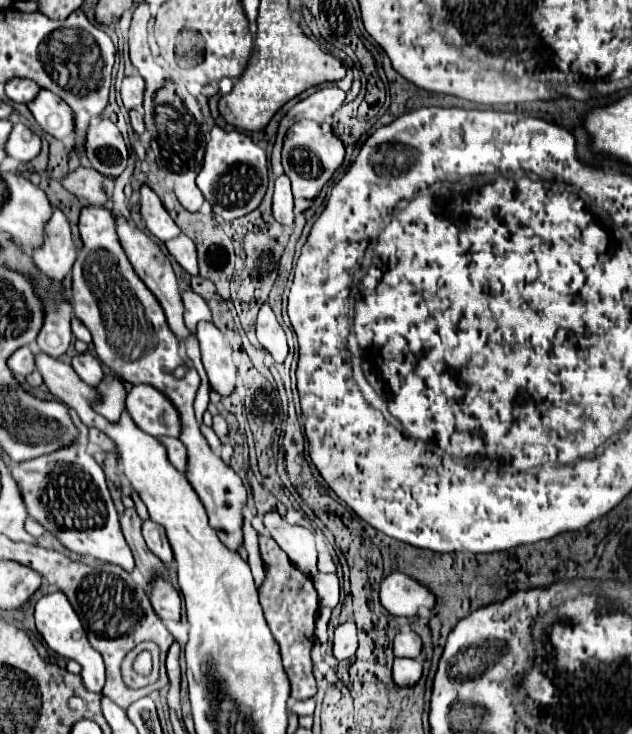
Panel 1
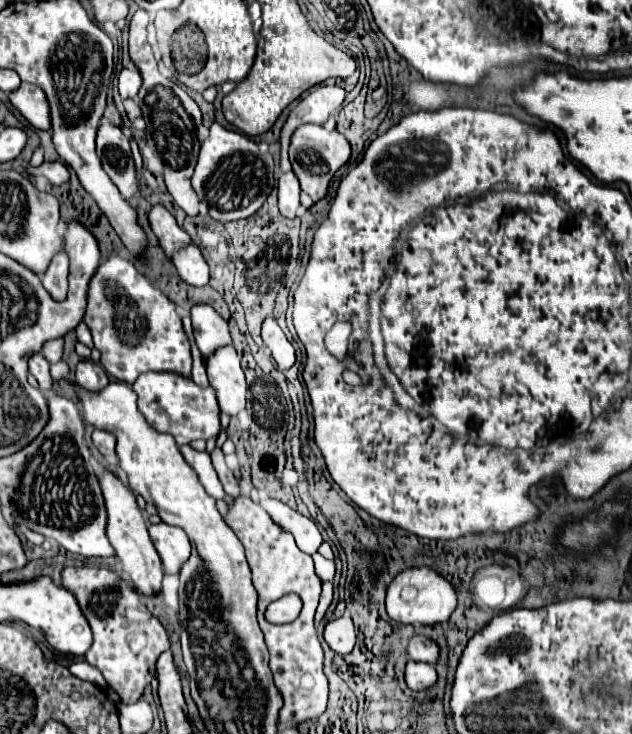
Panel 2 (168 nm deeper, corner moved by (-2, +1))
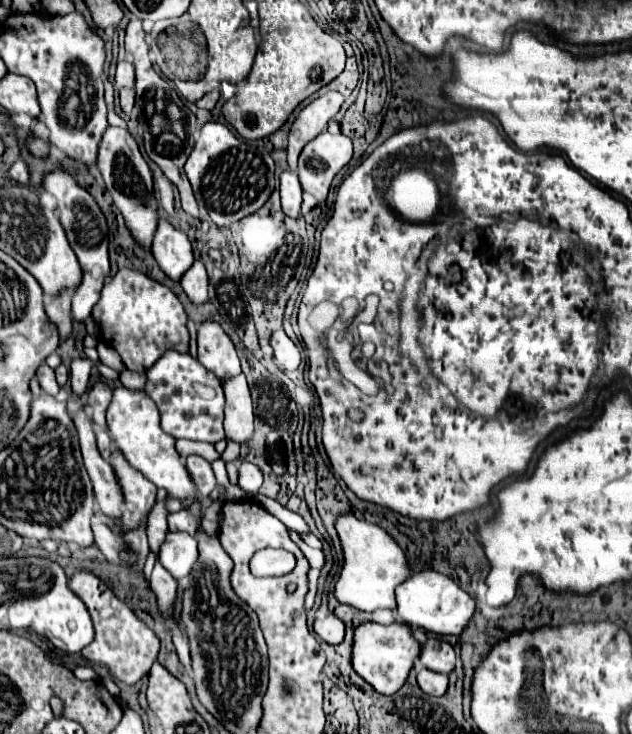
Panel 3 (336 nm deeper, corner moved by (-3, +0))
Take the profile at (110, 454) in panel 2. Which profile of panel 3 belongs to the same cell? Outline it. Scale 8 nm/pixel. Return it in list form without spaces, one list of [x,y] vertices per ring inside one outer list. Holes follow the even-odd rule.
[[[107,431],[97,433],[97,447],[99,447],[103,459],[109,459],[109,455],[111,455],[111,451],[113,451],[113,443],[111,443],[111,437],[109,437]]]

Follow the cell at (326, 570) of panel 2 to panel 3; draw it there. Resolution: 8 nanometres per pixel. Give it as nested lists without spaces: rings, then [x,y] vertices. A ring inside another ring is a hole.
[[[297,543],[299,547],[301,547],[301,551],[305,553],[305,557],[309,559],[309,563],[311,563],[311,567],[313,569],[323,569],[323,565],[325,565],[325,555],[323,555],[323,551],[319,551],[319,549],[311,549],[309,545],[305,545],[305,543]]]

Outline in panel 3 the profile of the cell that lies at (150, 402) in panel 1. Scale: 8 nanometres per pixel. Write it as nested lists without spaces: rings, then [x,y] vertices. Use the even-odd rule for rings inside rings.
[[[167,351],[151,369],[147,369],[145,393],[157,403],[161,411],[161,429],[175,439],[195,439],[217,443],[225,439],[223,431],[223,389],[221,381],[213,377],[199,361],[191,355],[181,355],[177,351]]]

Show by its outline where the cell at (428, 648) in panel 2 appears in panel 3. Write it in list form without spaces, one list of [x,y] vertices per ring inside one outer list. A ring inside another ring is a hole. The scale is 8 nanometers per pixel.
[[[429,637],[423,645],[421,645],[421,655],[419,661],[423,667],[437,671],[437,673],[451,673],[455,667],[455,651],[449,643],[439,641]]]

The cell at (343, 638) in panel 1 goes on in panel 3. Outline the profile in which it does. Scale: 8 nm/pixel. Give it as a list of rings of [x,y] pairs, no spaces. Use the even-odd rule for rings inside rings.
[[[325,615],[325,617],[317,617],[315,625],[313,625],[315,633],[329,645],[341,645],[345,639],[345,623],[335,617],[335,615]]]

